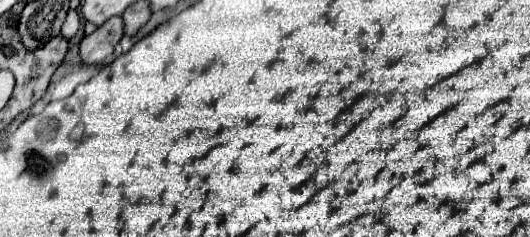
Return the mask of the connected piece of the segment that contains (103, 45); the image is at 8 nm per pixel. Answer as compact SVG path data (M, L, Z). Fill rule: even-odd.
M111 17L95 33L87 35L81 41L79 55L89 65L101 65L105 57L113 53L113 47L121 41L121 37L123 37L123 19Z

